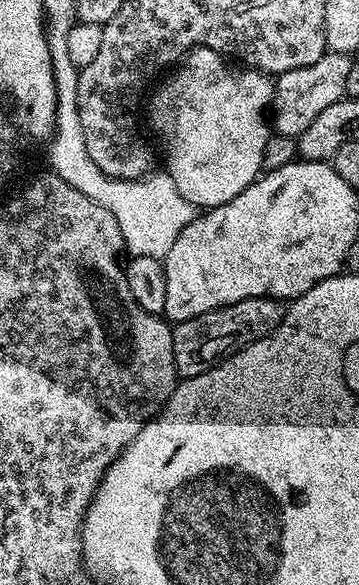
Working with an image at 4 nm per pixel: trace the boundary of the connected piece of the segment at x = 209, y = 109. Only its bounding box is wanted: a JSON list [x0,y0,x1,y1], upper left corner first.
[146,48,273,210]

